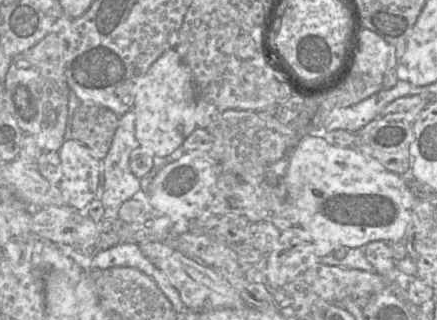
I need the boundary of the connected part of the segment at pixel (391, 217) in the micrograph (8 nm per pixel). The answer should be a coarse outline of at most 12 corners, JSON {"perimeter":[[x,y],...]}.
{"perimeter":[[312,135],[282,179],[319,259],[402,241],[401,175]]}

